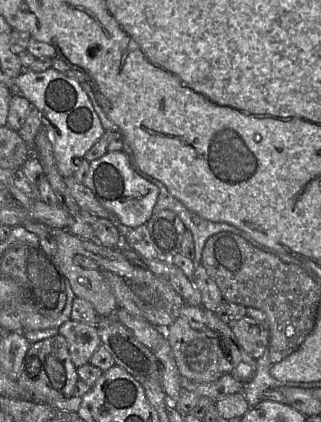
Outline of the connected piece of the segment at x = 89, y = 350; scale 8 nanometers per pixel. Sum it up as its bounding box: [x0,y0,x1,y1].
[59,320,101,368]

